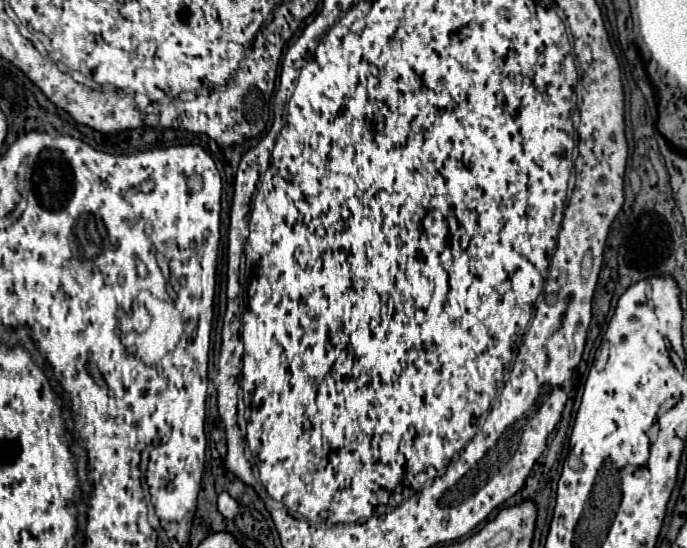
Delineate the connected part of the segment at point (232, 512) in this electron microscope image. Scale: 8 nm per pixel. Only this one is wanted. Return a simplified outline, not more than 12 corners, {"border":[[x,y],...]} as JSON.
{"border":[[227,492],[219,495],[217,505],[226,519],[234,520],[239,504]]}

